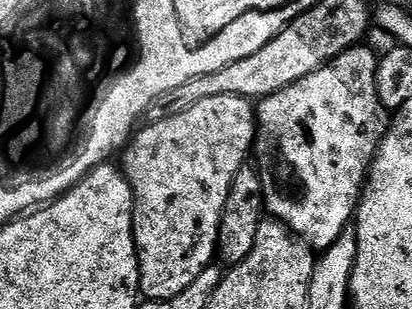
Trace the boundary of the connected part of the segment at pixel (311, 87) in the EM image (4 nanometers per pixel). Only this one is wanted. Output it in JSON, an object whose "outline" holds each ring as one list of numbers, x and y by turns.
{"outline":[[365,43,355,44,340,53,334,61,329,61,287,88,280,89,275,95,260,98,255,105,255,157,257,153,256,164,267,178,265,209,270,218,282,221,292,233,317,251,328,249,350,228,377,148,391,124,390,110,381,102,377,86,378,62,379,53,368,49]]}

